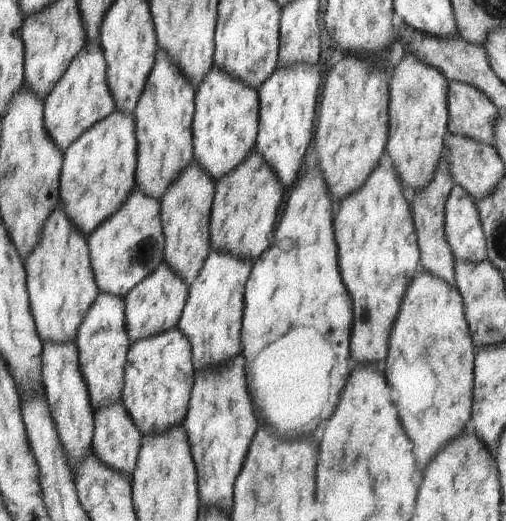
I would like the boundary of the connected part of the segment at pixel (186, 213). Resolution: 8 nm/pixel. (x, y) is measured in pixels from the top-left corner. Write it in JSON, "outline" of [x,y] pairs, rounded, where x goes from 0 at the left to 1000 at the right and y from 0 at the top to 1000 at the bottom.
{"outline":[[[374,311],[366,330],[342,345],[340,359],[318,386],[318,424],[324,432],[328,480],[324,499],[338,507],[364,532],[374,551],[393,534],[405,512],[413,484],[419,482],[419,415],[421,392],[427,380],[427,347],[413,330],[389,311]]]}

